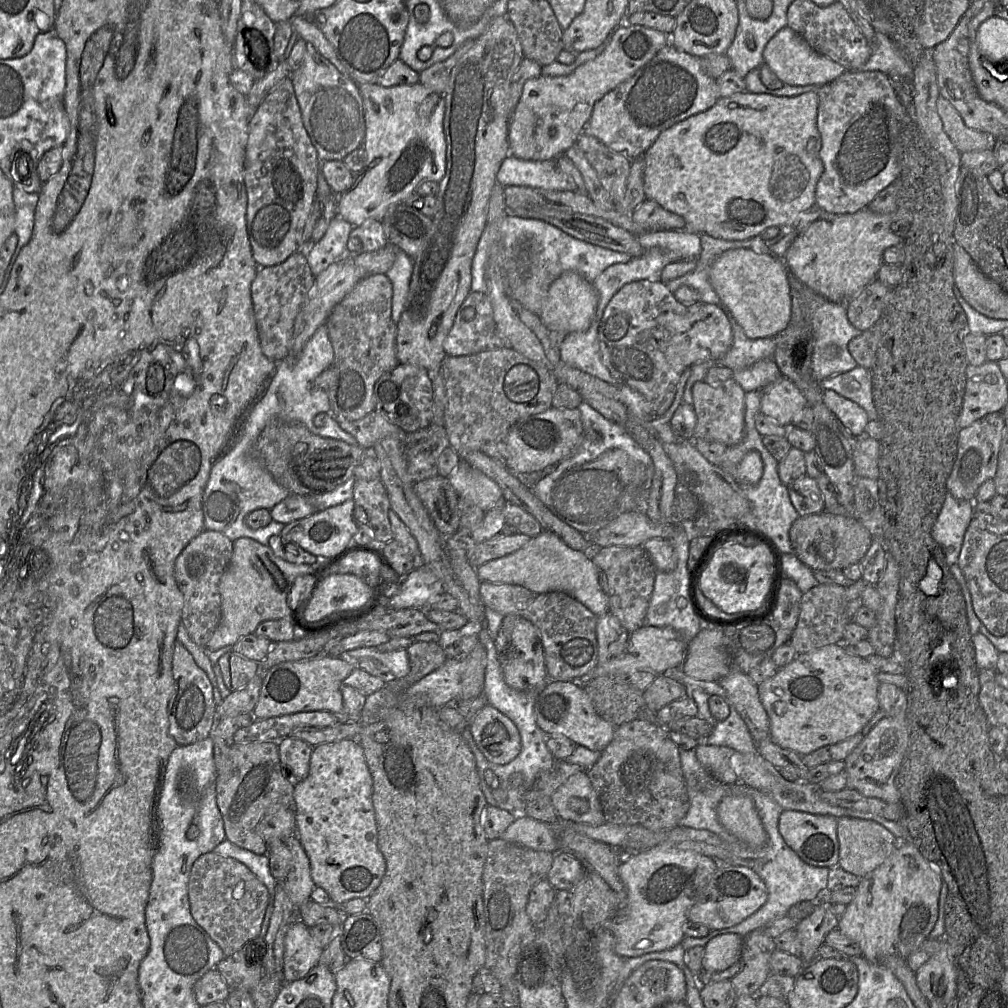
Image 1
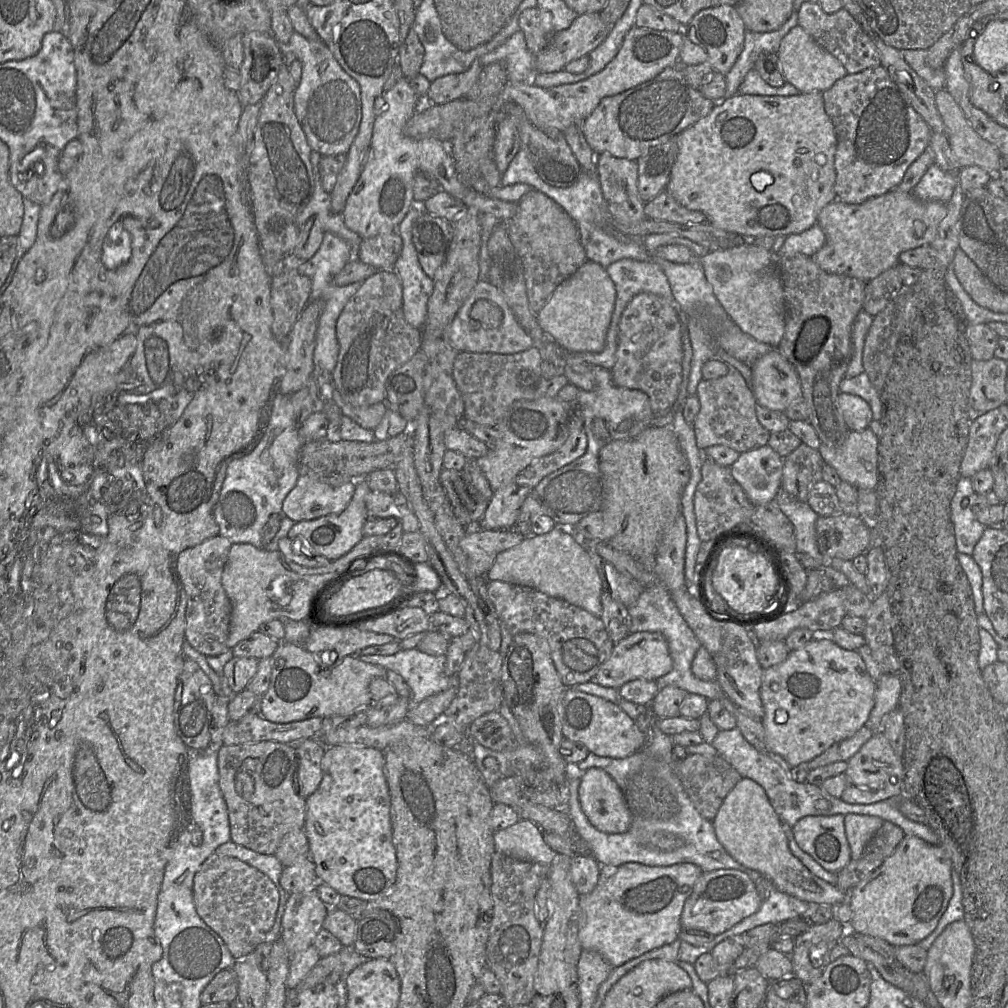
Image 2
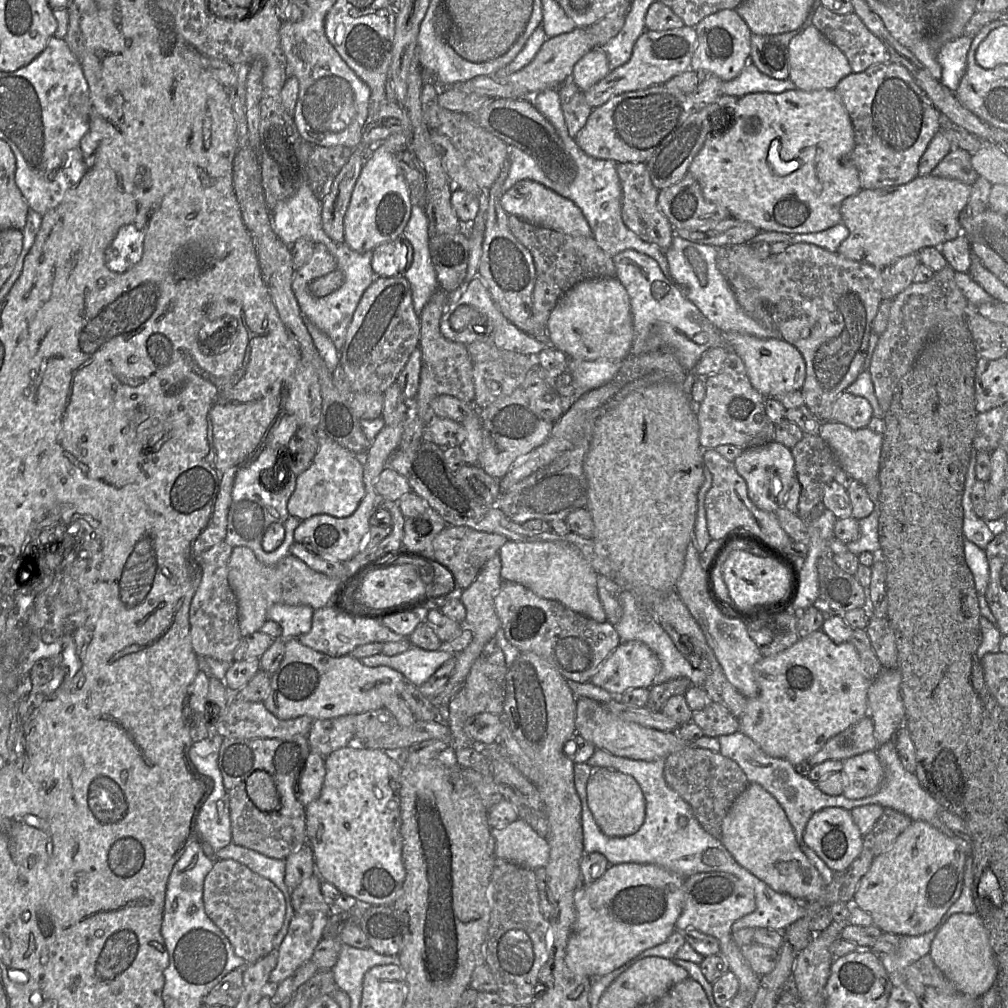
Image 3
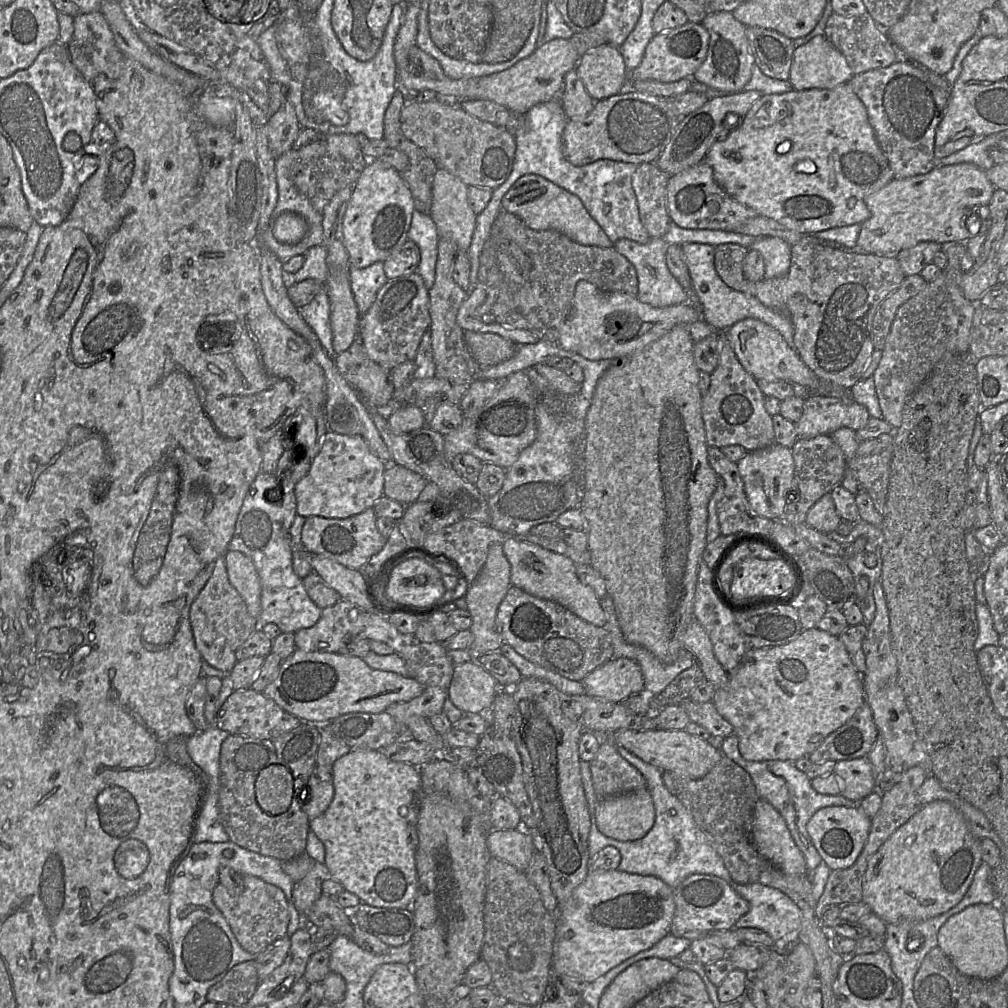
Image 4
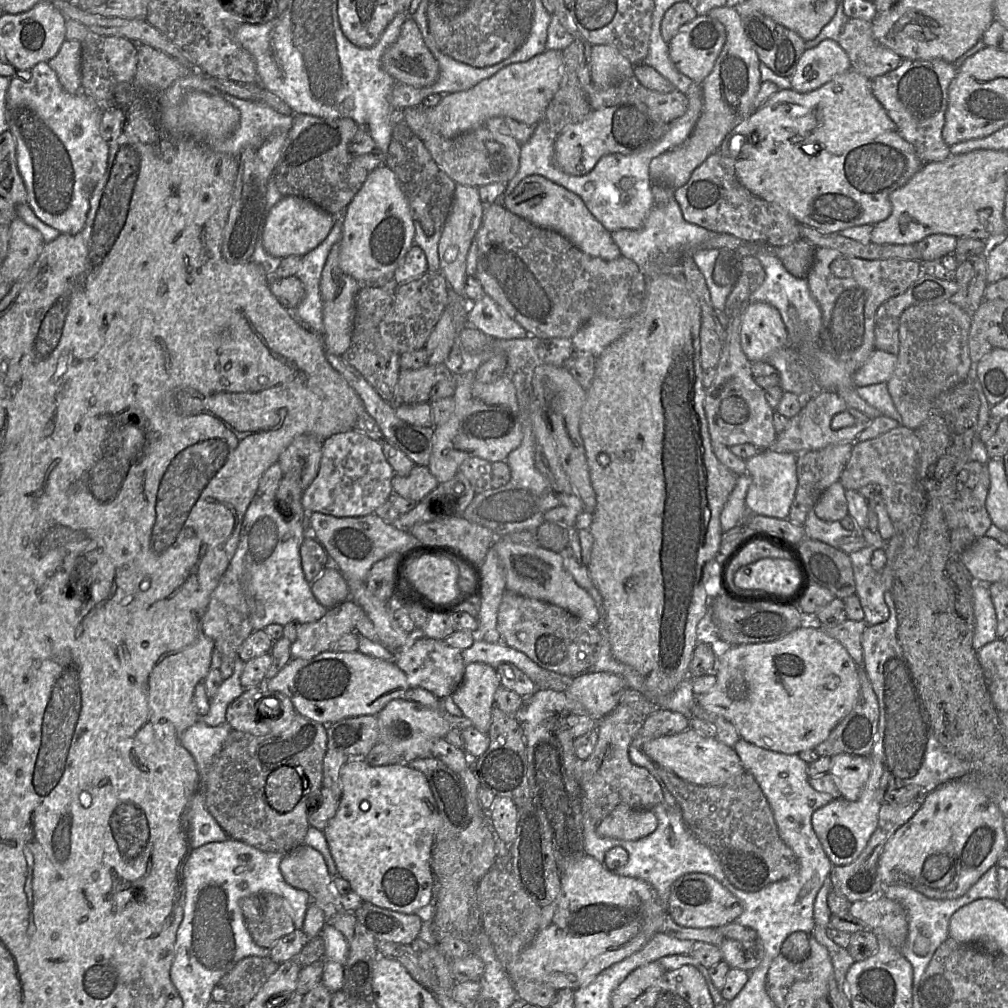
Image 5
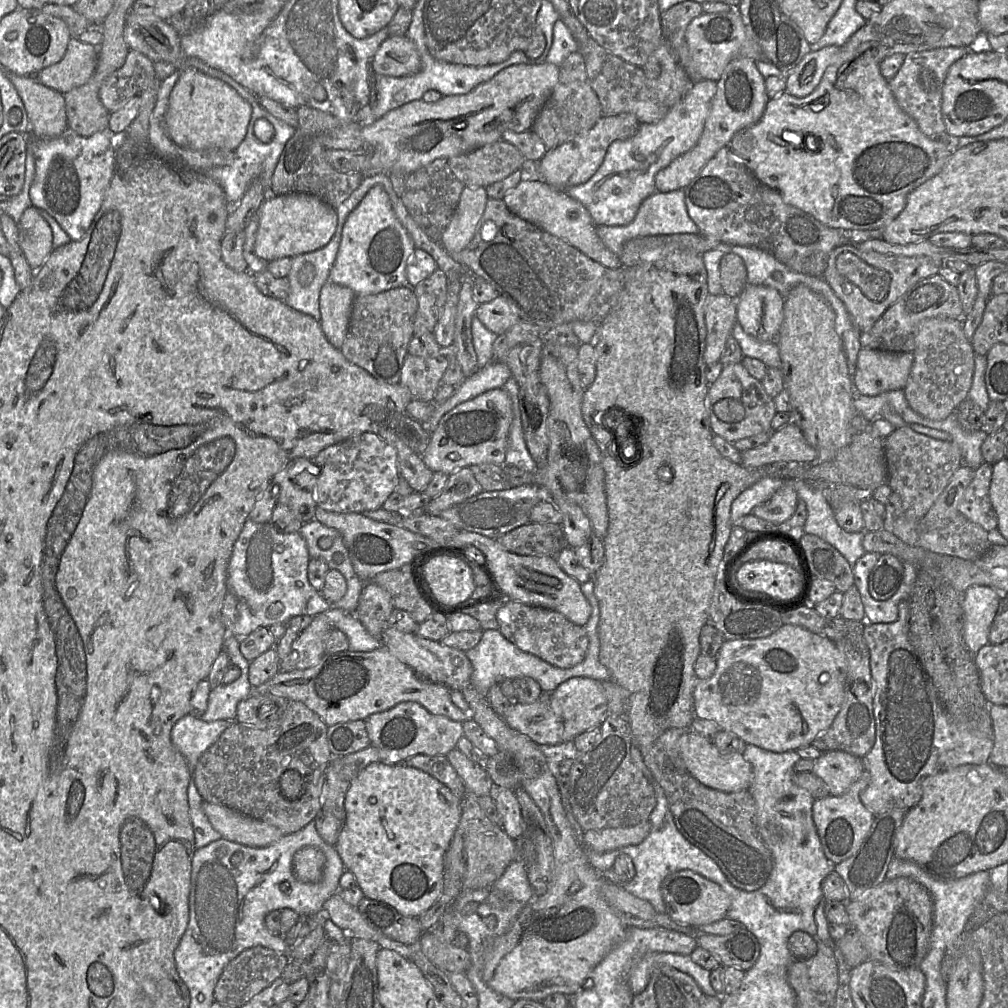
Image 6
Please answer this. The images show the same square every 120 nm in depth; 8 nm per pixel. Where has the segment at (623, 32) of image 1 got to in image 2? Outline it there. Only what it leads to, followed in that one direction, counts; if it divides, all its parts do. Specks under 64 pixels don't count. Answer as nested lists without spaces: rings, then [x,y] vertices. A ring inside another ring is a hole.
[[[633,27],[625,35],[617,55],[599,73],[573,84],[551,88],[541,88],[531,82],[508,83],[501,92],[500,100],[520,107],[535,127],[564,132],[573,122],[589,117],[604,98],[637,87],[655,78],[664,69],[680,64],[679,56],[683,40],[682,31],[669,32]]]

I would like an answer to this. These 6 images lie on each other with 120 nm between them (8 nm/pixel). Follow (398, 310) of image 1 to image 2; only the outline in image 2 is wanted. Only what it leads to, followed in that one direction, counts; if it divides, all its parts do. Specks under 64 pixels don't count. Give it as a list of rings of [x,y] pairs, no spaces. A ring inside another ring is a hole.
[[[413,204],[410,211],[398,225],[396,231],[402,239],[401,253],[394,263],[392,270],[398,275],[403,288],[403,314],[408,324],[417,329],[423,329],[427,318],[427,304],[430,296],[433,293],[434,282],[420,266],[417,252],[412,241],[412,225],[420,214],[426,213],[423,211],[421,204]]]

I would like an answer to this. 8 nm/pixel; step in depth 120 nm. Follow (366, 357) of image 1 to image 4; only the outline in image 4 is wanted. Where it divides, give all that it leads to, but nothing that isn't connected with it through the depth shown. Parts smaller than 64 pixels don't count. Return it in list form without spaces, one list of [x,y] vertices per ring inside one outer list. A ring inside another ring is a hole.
[[[416,272],[388,280],[377,292],[376,299],[361,316],[359,335],[368,357],[388,371],[397,365],[414,360],[424,333],[430,326],[429,290]]]

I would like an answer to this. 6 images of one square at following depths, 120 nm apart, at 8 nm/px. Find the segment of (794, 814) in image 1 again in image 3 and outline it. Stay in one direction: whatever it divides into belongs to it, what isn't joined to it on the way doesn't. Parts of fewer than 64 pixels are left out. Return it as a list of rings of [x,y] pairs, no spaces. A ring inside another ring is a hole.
[[[828,807],[814,813],[809,820],[805,832],[804,843],[811,848],[823,862],[834,872],[848,868],[862,850],[864,836],[855,824],[851,811]]]

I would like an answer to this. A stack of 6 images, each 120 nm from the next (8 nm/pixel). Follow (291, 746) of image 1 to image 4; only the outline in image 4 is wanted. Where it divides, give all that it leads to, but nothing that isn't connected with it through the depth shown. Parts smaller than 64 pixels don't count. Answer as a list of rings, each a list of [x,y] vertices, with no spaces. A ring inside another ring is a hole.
[[[317,765],[308,779],[307,787],[309,792],[306,793],[306,797],[308,796],[308,799],[303,799],[302,809],[311,820],[323,814],[333,800],[332,774]]]

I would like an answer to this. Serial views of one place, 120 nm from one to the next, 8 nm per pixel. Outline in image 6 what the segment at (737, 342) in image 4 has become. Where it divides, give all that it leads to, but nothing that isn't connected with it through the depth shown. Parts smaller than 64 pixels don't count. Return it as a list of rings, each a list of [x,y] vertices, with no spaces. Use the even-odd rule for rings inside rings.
[[[747,284],[736,300],[737,322],[758,341],[775,341],[784,318],[784,297],[768,286]]]

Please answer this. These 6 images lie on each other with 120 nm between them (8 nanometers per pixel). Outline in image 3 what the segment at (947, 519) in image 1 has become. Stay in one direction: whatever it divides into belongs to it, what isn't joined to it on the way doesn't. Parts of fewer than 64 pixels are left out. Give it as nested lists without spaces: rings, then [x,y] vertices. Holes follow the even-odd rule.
[[[973,448],[962,497],[964,513],[963,534],[965,539],[985,550],[995,536],[995,528],[998,528],[999,526],[987,523],[983,518],[978,517],[973,510],[971,492],[976,481],[975,465],[977,453],[978,452]]]

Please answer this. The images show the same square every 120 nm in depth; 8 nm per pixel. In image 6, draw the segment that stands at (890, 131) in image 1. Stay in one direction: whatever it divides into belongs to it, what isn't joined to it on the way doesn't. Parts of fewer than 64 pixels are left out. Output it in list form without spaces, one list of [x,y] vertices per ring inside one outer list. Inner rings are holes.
[[[950,46],[906,54],[897,74],[888,80],[899,106],[915,120],[920,131],[930,138],[946,138],[941,114],[943,83],[949,67],[968,52],[968,47]]]

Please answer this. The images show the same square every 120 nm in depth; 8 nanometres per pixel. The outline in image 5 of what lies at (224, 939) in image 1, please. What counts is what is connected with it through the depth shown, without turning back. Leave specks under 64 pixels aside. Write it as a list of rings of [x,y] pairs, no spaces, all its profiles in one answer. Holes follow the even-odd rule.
[[[264,894],[264,920],[245,921],[253,941],[264,948],[272,948],[283,936],[295,931],[291,908],[286,900],[276,894]]]

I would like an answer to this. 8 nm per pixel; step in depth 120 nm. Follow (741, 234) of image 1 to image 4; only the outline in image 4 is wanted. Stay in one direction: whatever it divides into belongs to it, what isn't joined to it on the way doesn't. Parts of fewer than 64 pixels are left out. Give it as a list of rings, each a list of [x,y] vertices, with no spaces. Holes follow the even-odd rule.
[[[847,83],[831,89],[792,90],[782,94],[767,94],[761,96],[750,108],[745,117],[731,132],[726,132],[723,138],[716,141],[705,156],[704,162],[713,170],[716,182],[736,201],[752,208],[759,216],[777,221],[789,229],[800,233],[812,234],[824,230],[853,224],[862,224],[868,220],[871,213],[865,203],[865,198],[882,189],[894,179],[888,160],[875,138],[874,130],[869,122],[865,105],[853,92]],[[783,141],[790,141],[788,152],[778,154],[777,146]]]

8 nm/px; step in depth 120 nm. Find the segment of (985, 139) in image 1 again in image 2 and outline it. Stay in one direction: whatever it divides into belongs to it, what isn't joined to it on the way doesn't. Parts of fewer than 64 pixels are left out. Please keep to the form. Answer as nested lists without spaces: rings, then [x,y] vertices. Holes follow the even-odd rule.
[[[945,89],[935,91],[935,104],[959,166],[978,166],[993,176],[998,175],[1000,151],[973,130],[951,94]]]

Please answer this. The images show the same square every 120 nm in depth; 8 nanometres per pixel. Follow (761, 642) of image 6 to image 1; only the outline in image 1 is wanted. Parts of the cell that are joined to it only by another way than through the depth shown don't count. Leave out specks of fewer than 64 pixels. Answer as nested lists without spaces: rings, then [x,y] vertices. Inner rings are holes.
[[[830,644],[797,655],[777,674],[759,685],[759,696],[770,720],[771,739],[781,748],[804,757],[822,747],[834,745],[861,733],[880,710],[880,682],[873,667],[857,655],[850,654],[842,644]]]

